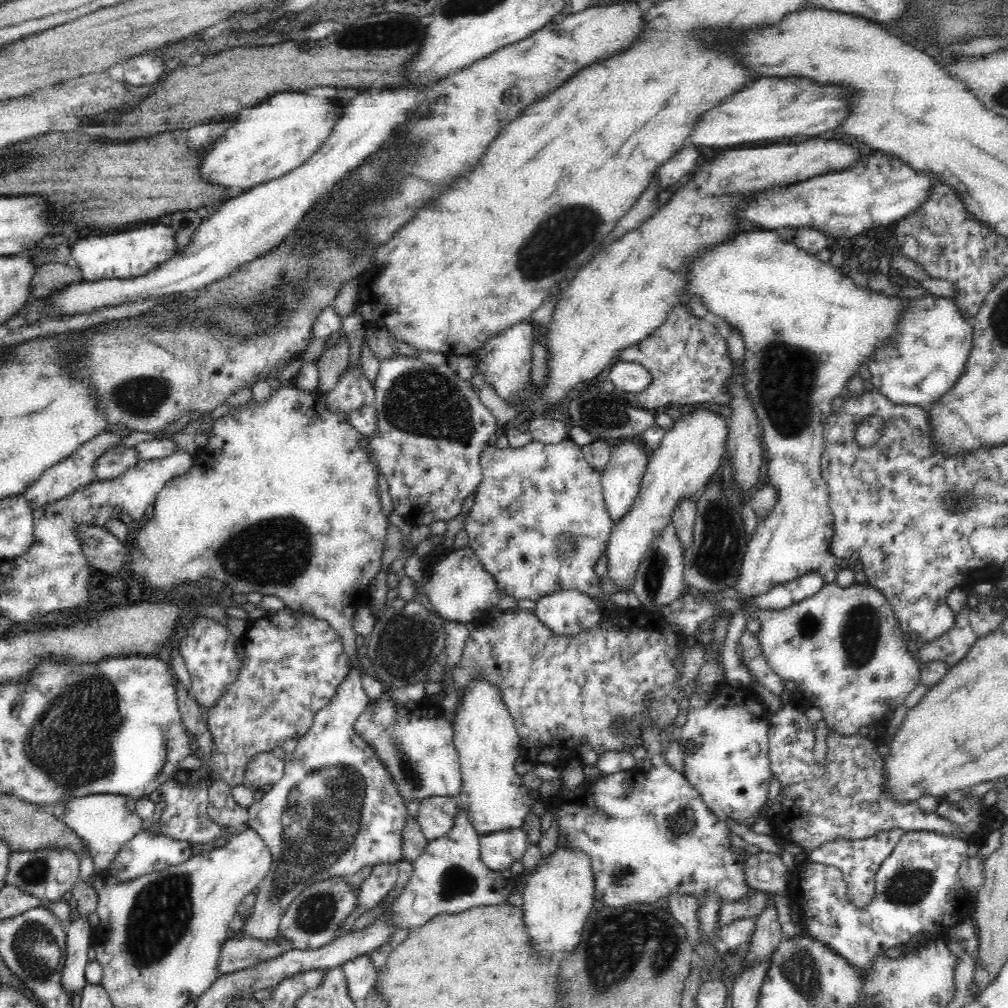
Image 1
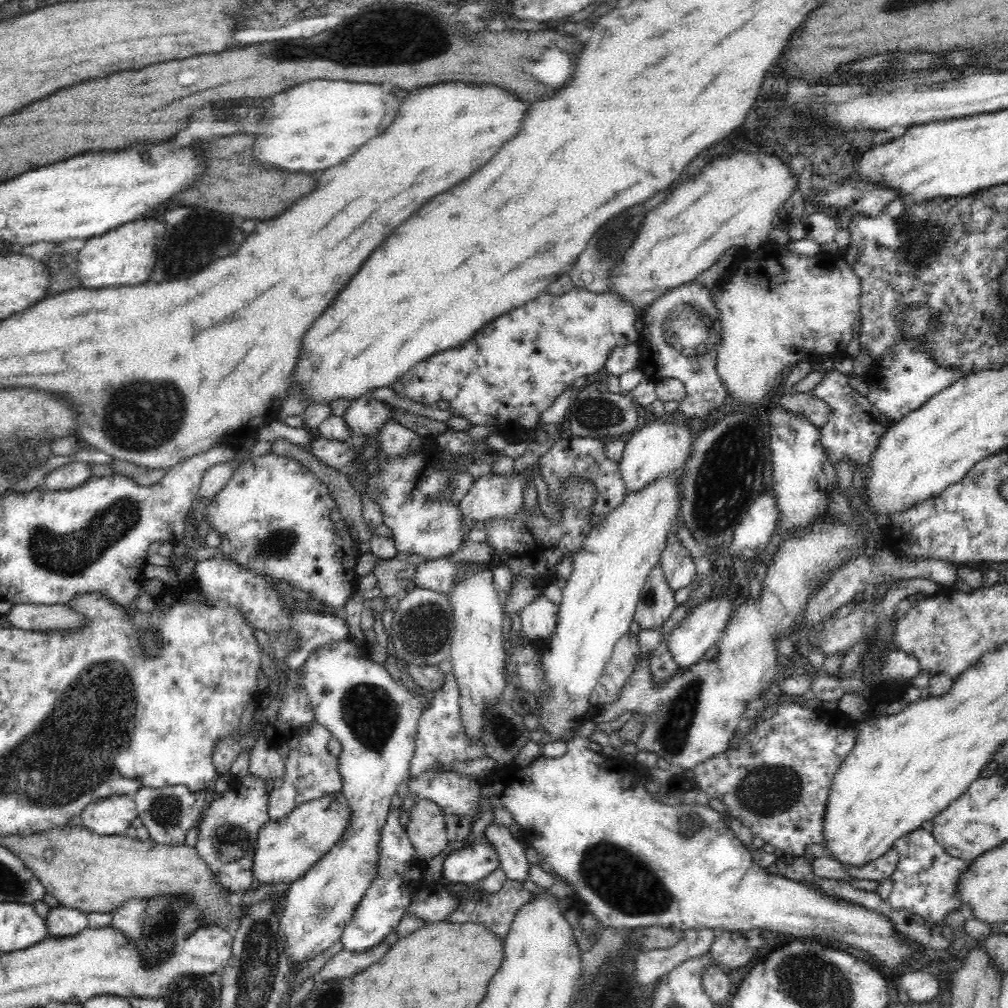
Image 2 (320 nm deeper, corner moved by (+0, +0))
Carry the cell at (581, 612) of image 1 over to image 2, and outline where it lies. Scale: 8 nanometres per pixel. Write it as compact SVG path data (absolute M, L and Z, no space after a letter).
M542 596L521 610L521 632L531 642L547 640L554 632L558 605Z

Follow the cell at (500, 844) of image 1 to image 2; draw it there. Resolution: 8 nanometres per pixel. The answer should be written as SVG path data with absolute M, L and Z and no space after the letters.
M480 842L451 851L444 859L441 878L450 885L479 884L499 866L497 852Z

